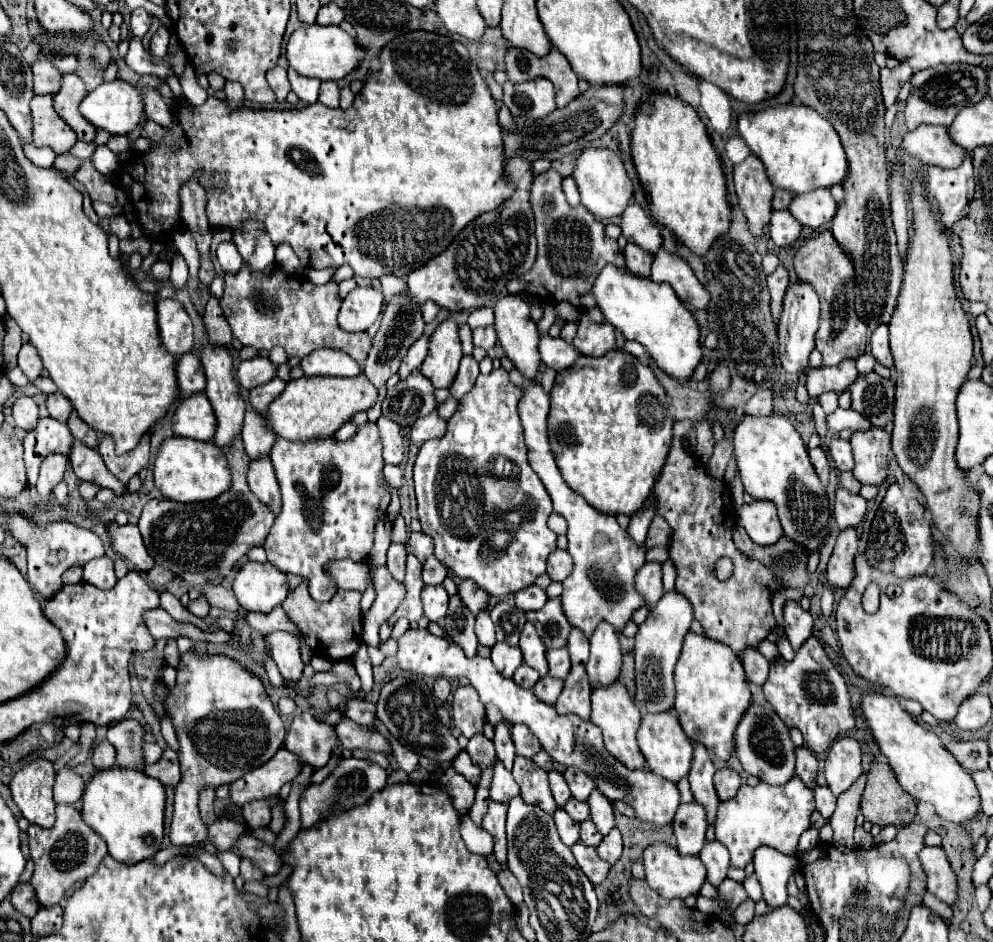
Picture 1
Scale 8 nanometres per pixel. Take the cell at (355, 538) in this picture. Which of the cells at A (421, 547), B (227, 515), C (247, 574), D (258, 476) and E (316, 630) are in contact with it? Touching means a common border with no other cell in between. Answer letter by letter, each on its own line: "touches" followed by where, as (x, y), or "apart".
A: apart
B: touches (270, 530)
C: touches (277, 567)
D: touches (277, 483)
E: touches (314, 597)

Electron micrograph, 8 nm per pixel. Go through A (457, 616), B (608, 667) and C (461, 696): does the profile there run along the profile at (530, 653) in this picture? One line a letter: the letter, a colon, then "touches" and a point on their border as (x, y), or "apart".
A: apart
B: apart
C: apart

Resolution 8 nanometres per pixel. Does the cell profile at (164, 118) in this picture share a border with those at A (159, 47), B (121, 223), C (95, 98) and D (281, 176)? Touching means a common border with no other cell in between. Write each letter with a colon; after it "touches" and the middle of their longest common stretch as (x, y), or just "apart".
A: apart
B: apart
C: touches (144, 106)
D: touches (162, 125)

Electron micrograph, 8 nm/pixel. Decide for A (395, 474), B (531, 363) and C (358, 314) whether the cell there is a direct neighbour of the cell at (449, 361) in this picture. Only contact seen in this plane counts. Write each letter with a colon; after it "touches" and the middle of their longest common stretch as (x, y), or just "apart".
A: apart
B: apart
C: apart

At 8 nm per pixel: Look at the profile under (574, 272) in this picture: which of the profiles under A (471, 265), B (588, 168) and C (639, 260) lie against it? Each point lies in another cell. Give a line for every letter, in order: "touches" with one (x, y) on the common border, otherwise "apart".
A: touches (534, 236)
B: touches (591, 211)
C: touches (624, 260)

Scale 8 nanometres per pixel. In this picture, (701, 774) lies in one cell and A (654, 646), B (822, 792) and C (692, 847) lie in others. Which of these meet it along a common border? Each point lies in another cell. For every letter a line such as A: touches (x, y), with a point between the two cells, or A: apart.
A: apart
B: apart
C: touches (704, 811)

